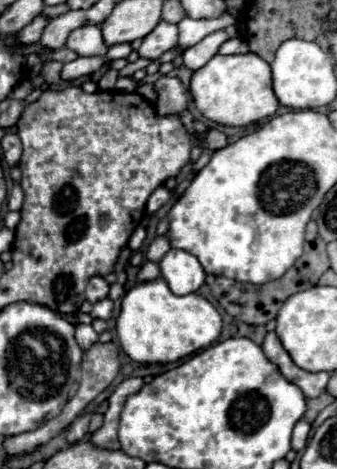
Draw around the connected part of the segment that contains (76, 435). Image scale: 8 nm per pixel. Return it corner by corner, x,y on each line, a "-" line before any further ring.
80,415
80,417
70,425
70,429
68,429
68,433
66,433
68,443
78,443
78,441
82,441
82,439
86,437
86,433
88,433
88,425
90,425
90,415

